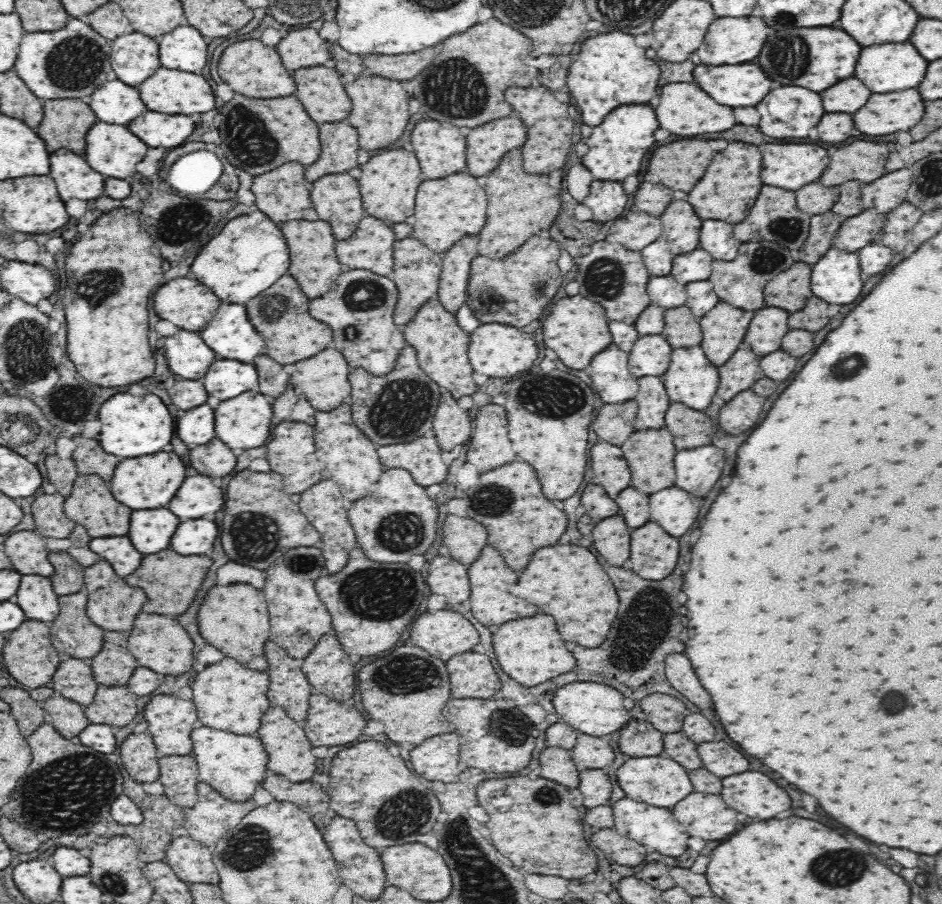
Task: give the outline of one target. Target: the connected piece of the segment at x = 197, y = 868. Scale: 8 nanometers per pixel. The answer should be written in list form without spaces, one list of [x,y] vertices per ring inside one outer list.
[[[189,836],[171,839],[166,849],[166,863],[184,883],[219,885],[220,876],[212,860],[212,848]]]

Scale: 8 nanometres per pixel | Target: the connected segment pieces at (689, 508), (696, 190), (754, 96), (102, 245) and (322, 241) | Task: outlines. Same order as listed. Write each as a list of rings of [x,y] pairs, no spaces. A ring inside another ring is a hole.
[[[672,486],[650,496],[650,510],[650,518],[658,522],[668,534],[682,536],[690,530],[692,522],[696,522],[700,500],[694,494]]]
[[[732,142],[716,154],[712,164],[708,166],[706,174],[700,178],[700,182],[692,188],[688,194],[688,202],[694,206],[696,214],[700,218],[716,218],[726,222],[740,222],[748,216],[750,208],[756,202],[756,196],[762,188],[760,182],[760,170],[762,170],[762,154],[756,146],[744,144],[744,142]]]
[[[726,64],[694,68],[694,82],[724,106],[756,106],[768,92],[770,80],[756,64]]]
[[[130,208],[104,214],[92,228],[66,252],[66,290],[64,310],[68,322],[68,356],[78,372],[98,386],[124,386],[152,376],[154,358],[148,346],[148,300],[162,280],[162,256],[138,216]]]
[[[294,220],[294,222],[284,222],[284,226],[280,228],[286,236],[288,248],[290,248],[290,268],[288,275],[294,276],[300,284],[300,288],[304,290],[304,294],[308,298],[320,298],[324,294],[324,290],[328,290],[330,280],[338,278],[338,258],[334,252],[334,236],[332,230],[328,226],[328,222],[316,220],[316,222],[308,222],[308,220]]]

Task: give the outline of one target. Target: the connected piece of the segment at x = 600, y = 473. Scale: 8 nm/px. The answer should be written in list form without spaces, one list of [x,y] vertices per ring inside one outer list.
[[[600,442],[592,446],[590,460],[592,460],[592,470],[594,470],[592,482],[604,486],[610,498],[616,498],[620,490],[631,486],[629,466],[618,446]]]

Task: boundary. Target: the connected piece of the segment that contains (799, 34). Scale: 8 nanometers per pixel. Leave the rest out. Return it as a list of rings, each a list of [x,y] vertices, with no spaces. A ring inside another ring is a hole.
[[[820,26],[820,28],[796,28],[796,30],[782,30],[768,36],[758,64],[768,74],[770,80],[780,82],[782,86],[804,86],[808,90],[822,92],[836,82],[854,74],[854,66],[860,56],[860,44],[848,36],[844,30]]]

